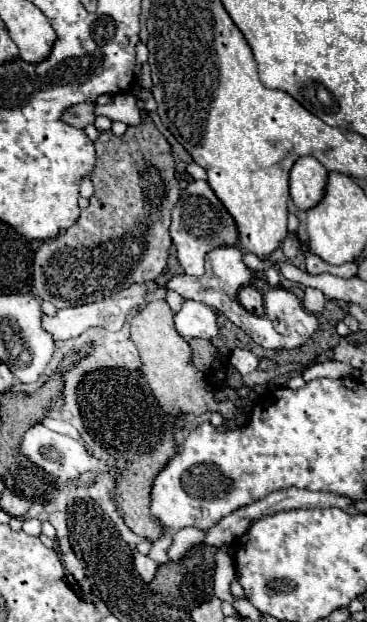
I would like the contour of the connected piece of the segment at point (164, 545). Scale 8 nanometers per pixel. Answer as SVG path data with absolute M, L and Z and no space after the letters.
M165 529L165 531L161 533L161 537L151 545L149 557L151 557L153 561L157 561L157 563L167 563L167 561L169 561L167 551L169 551L171 543L173 543L173 537L171 537L171 533Z

